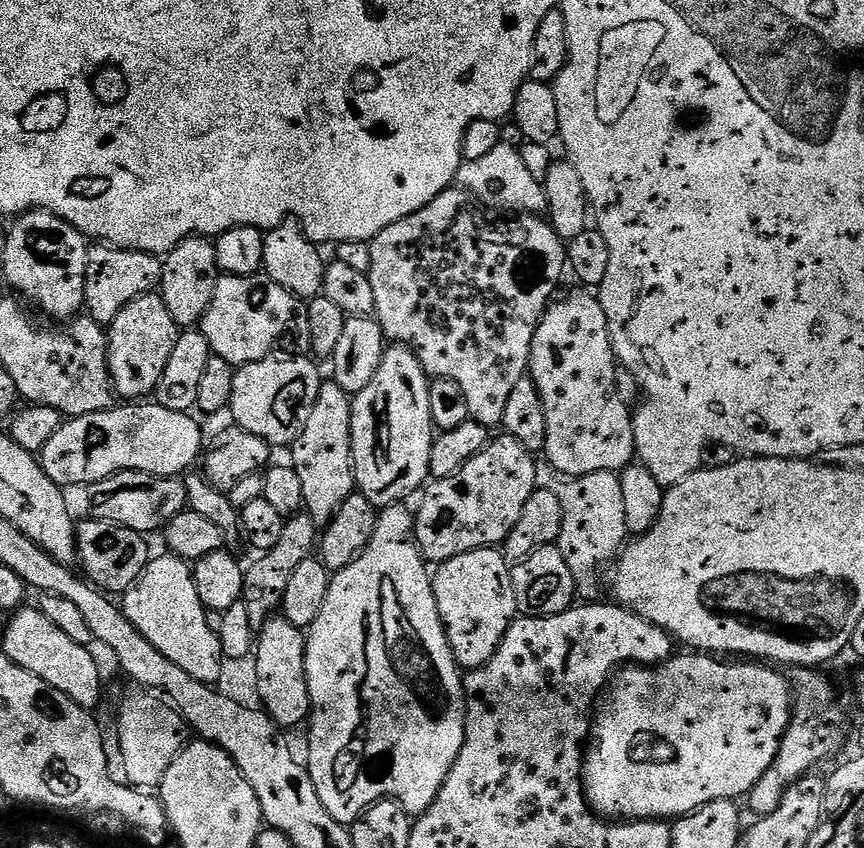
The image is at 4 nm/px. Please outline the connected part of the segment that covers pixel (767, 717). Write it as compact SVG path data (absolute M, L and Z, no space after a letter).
M679 654L673 655L671 658L664 661L663 664L658 664L655 666L628 666L623 669L619 673L620 681L616 684L616 708L612 708L608 712L608 716L599 717L598 727L594 732L594 743L587 749L586 759L584 762L584 790L588 798L588 803L592 805L593 809L601 817L604 818L623 818L628 822L635 822L638 820L654 820L657 818L669 818L668 816L672 816L671 818L679 818L682 816L688 815L690 812L697 812L702 806L706 806L710 802L714 802L715 800L735 800L739 801L741 798L747 797L748 793L751 792L752 787L759 782L762 778L762 774L766 774L766 770L770 770L770 766L774 762L774 758L778 754L778 750L780 749L780 743L782 742L782 738L786 734L786 730L788 729L789 722L792 721L792 714L794 711L794 688L792 692L792 688L788 685L788 680L783 676L780 672L775 672L775 667L766 666L770 668L763 668L763 663L760 662L740 662L744 664L723 664L723 659L717 658L712 654L688 654L692 656L679 656Z

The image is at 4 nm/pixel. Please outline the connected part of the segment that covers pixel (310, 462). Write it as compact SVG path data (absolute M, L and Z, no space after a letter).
M334 382L321 383L318 398L310 410L310 418L306 418L302 434L298 434L298 438L290 445L290 467L302 481L304 508L317 526L328 525L342 502L346 502L346 498L350 498L357 491L356 471L352 465L352 401L353 397L346 390L342 390L342 386Z

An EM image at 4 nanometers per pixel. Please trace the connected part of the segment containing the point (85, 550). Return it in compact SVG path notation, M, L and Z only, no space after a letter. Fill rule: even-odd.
M84 518L76 529L76 554L79 567L84 567L83 575L105 594L123 594L142 574L148 565L150 553L148 544L141 533L130 530L109 520Z

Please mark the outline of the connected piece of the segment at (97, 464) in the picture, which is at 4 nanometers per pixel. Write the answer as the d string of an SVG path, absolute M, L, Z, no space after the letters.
M124 402L115 408L65 419L58 434L54 434L54 438L50 438L50 442L46 442L44 449L38 453L38 459L42 470L46 470L48 477L61 486L97 484L110 478L115 472L145 472L151 476L179 477L187 473L191 469L188 467L196 459L197 463L202 456L200 443L204 436L194 417L187 412L168 410L166 406L155 402Z

